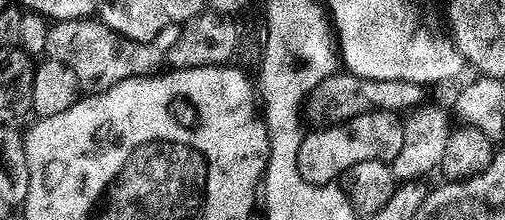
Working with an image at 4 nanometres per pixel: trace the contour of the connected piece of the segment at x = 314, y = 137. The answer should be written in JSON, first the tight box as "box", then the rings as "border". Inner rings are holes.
{"box":[298,112,404,186],"border":[[[368,112],[347,122],[323,125],[323,130],[314,130],[305,135],[298,153],[298,167],[304,180],[325,186],[341,179],[352,164],[363,160],[380,160],[391,163],[404,143],[403,119],[388,112]]]}

